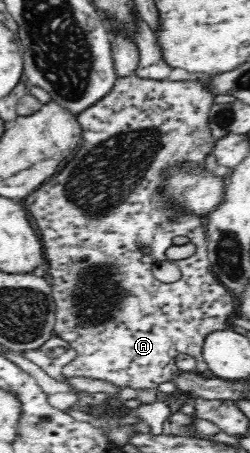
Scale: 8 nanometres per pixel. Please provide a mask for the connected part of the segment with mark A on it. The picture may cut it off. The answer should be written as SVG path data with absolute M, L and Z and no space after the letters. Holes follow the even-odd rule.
M132 73L128 75L128 77L117 77L115 82L115 87L112 87L112 90L108 92L106 97L102 97L102 100L96 101L95 105L88 107L88 109L84 109L82 113L77 115L78 121L82 124L83 128L83 141L80 143L80 146L74 151L72 156L63 164L60 168L60 171L54 175L52 178L48 179L48 181L44 182L44 185L41 185L35 192L32 192L32 197L34 197L34 203L30 203L30 205L26 205L25 209L27 214L30 216L31 219L34 219L36 222L35 225L38 225L38 231L40 231L40 241L42 242L42 249L44 257L46 257L46 261L48 261L48 272L50 277L52 277L52 283L50 283L52 288L52 298L55 303L55 324L52 330L53 337L59 337L64 341L68 341L68 344L76 351L77 356L74 361L70 361L63 367L64 375L70 378L78 378L78 377L88 377L90 379L104 379L106 381L110 381L110 383L114 383L120 387L133 387L134 389L157 389L158 385L162 385L162 383L168 383L168 381L174 381L174 379L178 379L178 375L182 373L182 370L176 366L176 357L178 357L178 353L188 353L188 355L192 355L196 359L196 367L193 370L194 373L202 373L203 371L207 370L207 363L204 361L203 358L203 348L204 343L206 342L206 337L210 335L210 333L224 331L224 329L232 329L233 325L231 324L232 316L230 315L232 311L234 311L234 298L231 296L231 293L216 279L215 274L211 272L211 262L207 256L207 235L206 235L206 226L202 224L202 221L199 217L196 216L182 216L180 212L174 212L172 210L172 206L170 204L166 204L166 199L163 199L161 195L159 195L159 181L161 180L161 171L164 168L168 168L173 166L176 162L181 162L182 160L188 160L188 162L196 162L196 164L204 164L204 158L206 157L209 151L216 145L216 140L212 136L212 131L210 130L209 126L209 119L210 119L210 111L211 108L215 105L215 93L213 93L213 85L211 85L211 77L214 75L193 75L190 79L184 79L184 81L157 81L152 79L143 79L138 77L136 73ZM178 235L186 235L186 237L190 238L190 243L195 245L195 252L186 257L184 259L176 259L171 260L172 263L178 265L181 271L181 278L173 283L165 283L161 282L160 280L156 279L152 274L152 263L154 263L157 259L166 260L166 251L172 247L172 239L174 237L178 237ZM142 246L150 246L152 248L152 253L146 257L145 255L141 254L141 247Z

